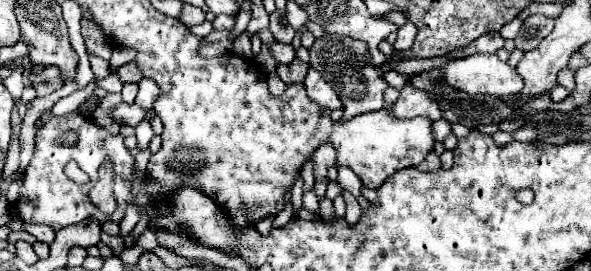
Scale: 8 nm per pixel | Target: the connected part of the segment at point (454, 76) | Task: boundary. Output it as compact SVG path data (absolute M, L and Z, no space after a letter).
M472 54L452 60L444 66L444 78L450 86L472 96L510 96L524 88L516 68L502 62L496 54Z

